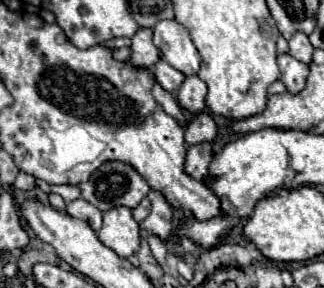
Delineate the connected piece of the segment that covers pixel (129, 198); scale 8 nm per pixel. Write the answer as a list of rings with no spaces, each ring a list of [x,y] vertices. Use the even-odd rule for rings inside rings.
[[[108,161],[104,163],[100,169],[96,169],[90,179],[86,183],[78,185],[82,191],[82,197],[86,201],[90,201],[92,205],[96,205],[100,211],[108,211],[114,207],[128,207],[128,209],[136,209],[136,205],[140,205],[140,201],[150,193],[148,183],[138,175],[138,171],[134,171],[130,165],[124,165],[120,161]]]

